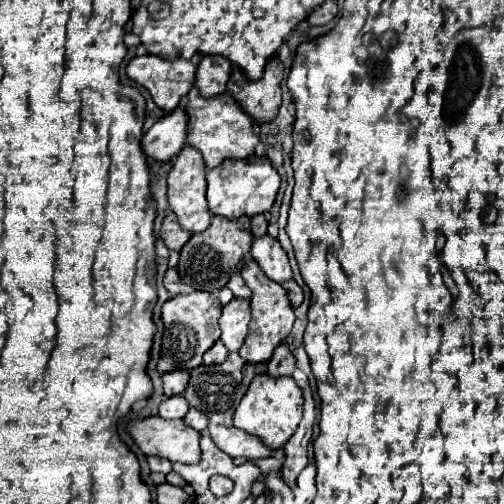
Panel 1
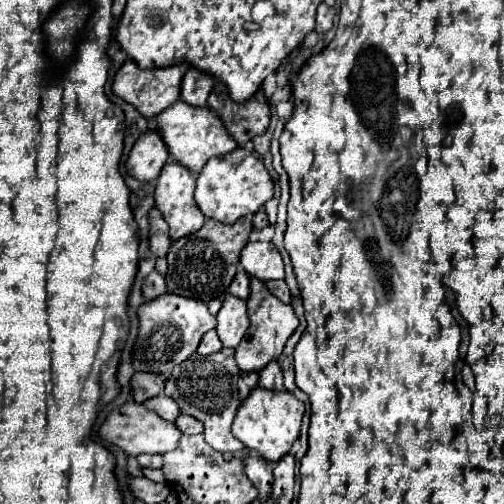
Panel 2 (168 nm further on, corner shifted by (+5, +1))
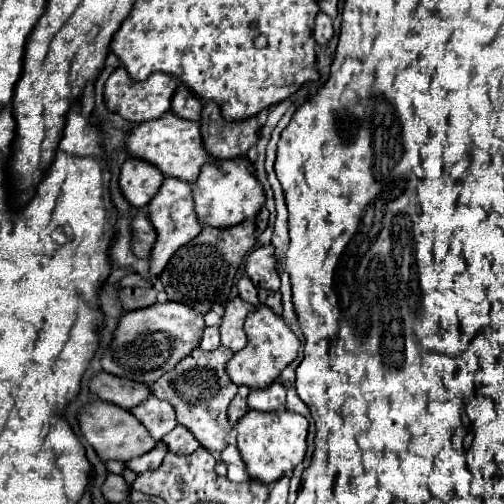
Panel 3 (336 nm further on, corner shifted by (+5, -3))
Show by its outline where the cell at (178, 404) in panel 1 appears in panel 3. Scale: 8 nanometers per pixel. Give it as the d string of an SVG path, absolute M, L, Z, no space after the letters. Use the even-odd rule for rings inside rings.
M157 397L145 399L135 409L131 409L131 413L149 429L151 437L157 441L161 441L177 425L175 409Z

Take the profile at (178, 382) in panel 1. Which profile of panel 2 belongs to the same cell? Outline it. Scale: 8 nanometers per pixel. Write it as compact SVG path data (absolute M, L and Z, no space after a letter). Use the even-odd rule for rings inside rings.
M133 373L131 377L131 397L137 403L143 403L163 391L165 377L151 373Z

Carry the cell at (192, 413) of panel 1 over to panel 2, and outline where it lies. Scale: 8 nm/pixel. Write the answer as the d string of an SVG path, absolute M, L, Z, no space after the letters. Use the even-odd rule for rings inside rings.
M179 415L179 419L175 421L175 425L177 425L177 429L183 435L199 435L199 433L203 433L203 425L197 419L191 419L187 415Z

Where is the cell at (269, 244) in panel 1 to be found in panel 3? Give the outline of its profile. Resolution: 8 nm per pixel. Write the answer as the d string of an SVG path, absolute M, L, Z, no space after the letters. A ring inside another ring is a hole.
M263 245L251 251L245 263L245 273L251 277L255 287L279 291L279 273L277 273L277 259L275 259L275 247Z

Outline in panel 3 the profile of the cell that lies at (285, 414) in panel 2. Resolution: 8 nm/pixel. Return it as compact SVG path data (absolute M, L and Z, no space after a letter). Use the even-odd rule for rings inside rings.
M247 411L235 425L237 447L251 477L271 483L281 475L287 475L303 461L307 451L307 419L293 411Z

